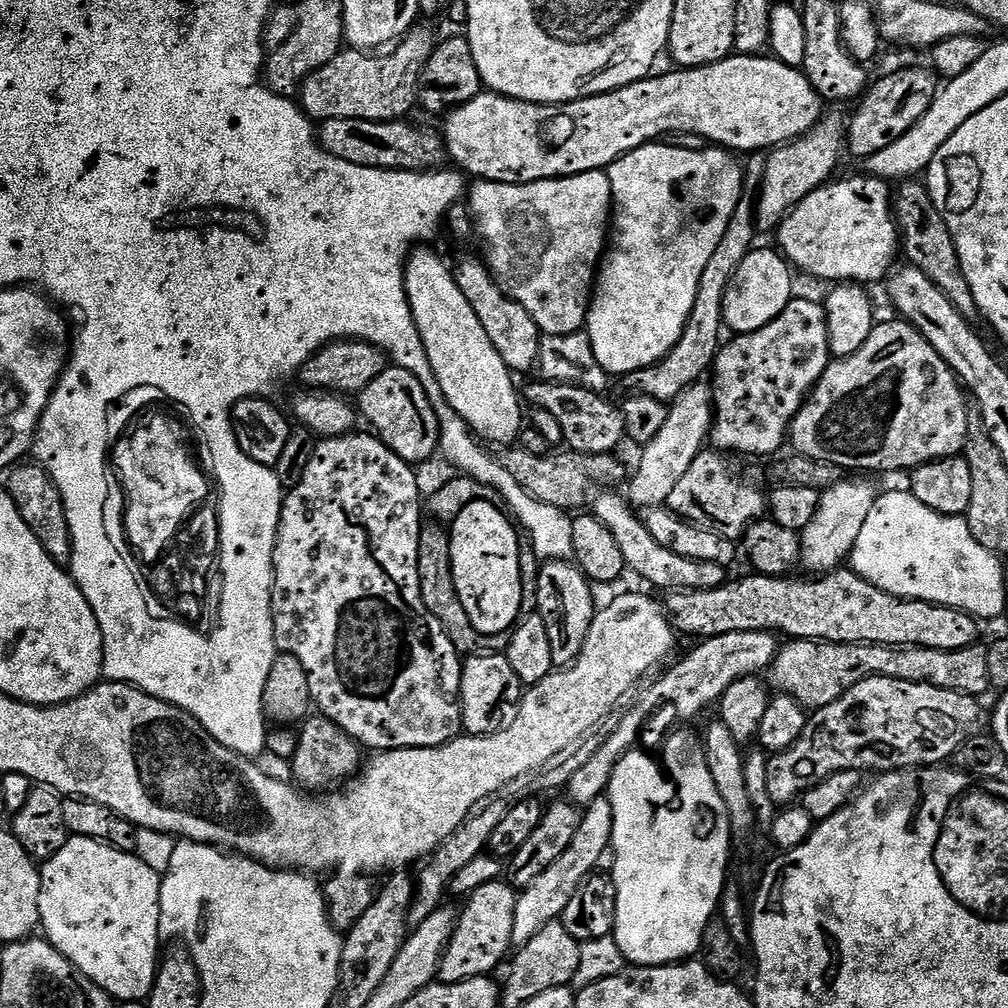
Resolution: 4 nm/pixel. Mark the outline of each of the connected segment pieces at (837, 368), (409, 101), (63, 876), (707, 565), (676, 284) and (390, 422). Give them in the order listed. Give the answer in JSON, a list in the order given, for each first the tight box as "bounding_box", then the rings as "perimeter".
[{"bounding_box":[790,318,970,474],"perimeter":[[[892,318],[892,321],[889,324],[880,324],[877,323],[875,327],[873,327],[872,333],[870,334],[870,338],[866,338],[866,342],[862,342],[862,350],[858,350],[854,354],[850,354],[849,356],[841,356],[839,358],[833,359],[831,363],[828,365],[828,369],[824,371],[822,374],[822,378],[819,382],[816,383],[815,388],[812,389],[808,394],[807,400],[805,400],[804,404],[798,410],[798,414],[792,419],[792,427],[790,429],[790,444],[793,444],[795,451],[799,453],[799,455],[805,456],[806,458],[814,458],[818,462],[830,462],[834,466],[838,466],[842,470],[848,470],[848,468],[861,468],[861,473],[864,474],[872,474],[868,472],[896,472],[899,468],[905,468],[905,470],[911,470],[919,466],[920,464],[925,464],[926,462],[930,462],[931,460],[941,460],[942,458],[946,458],[947,456],[959,456],[964,451],[964,443],[968,441],[968,409],[970,407],[969,401],[964,401],[964,396],[966,397],[965,389],[962,387],[958,377],[952,372],[952,368],[948,365],[947,362],[941,358],[937,352],[934,350],[934,346],[930,346],[930,342],[926,342],[926,338],[923,336],[921,332],[916,331],[915,328],[912,327],[911,324],[899,319]]]},{"bounding_box":[298,22,437,122],"perimeter":[[[420,22],[383,54],[342,50],[304,80],[298,89],[298,103],[304,115],[316,122],[334,118],[358,118],[366,122],[404,120],[407,112],[417,107],[422,70],[430,62],[437,43],[435,30]]]},{"bounding_box":[38,836,162,1001],"perimeter":[[[72,836],[48,860],[43,861],[40,868],[40,897],[38,906],[40,907],[40,928],[49,944],[53,944],[58,951],[71,962],[86,978],[90,978],[97,986],[112,997],[113,1001],[120,1000],[140,1000],[147,1001],[152,987],[156,981],[156,970],[158,967],[158,957],[162,952],[162,937],[160,934],[160,881],[162,876],[146,866],[146,863],[139,859],[135,852],[123,852],[109,844],[103,844],[100,840],[91,840],[85,836]]]},{"bounding_box":[590,490,726,590],"perimeter":[[[600,490],[595,493],[596,501],[590,504],[591,515],[596,516],[622,549],[624,567],[629,573],[641,576],[648,584],[667,590],[710,590],[722,586],[726,582],[725,565],[718,562],[702,562],[694,558],[682,558],[682,554],[674,554],[674,550],[666,550],[662,542],[657,542],[654,534],[646,530],[643,519],[634,511],[631,504],[616,490]]]},{"bounding_box":[586,142,746,378],"perimeter":[[[668,142],[644,144],[638,150],[627,152],[623,158],[613,162],[611,168],[607,169],[612,187],[611,219],[614,221],[614,227],[611,229],[610,243],[607,245],[596,274],[594,299],[588,305],[586,333],[590,346],[593,347],[594,357],[598,360],[598,365],[602,366],[602,370],[612,378],[616,378],[616,376],[627,378],[638,370],[657,364],[674,347],[678,338],[682,338],[686,322],[694,310],[694,298],[698,294],[702,270],[706,270],[706,262],[710,262],[714,250],[718,250],[718,242],[722,242],[722,234],[726,234],[726,226],[730,226],[730,218],[734,218],[734,210],[746,192],[745,169],[742,164],[736,161],[739,159],[731,151],[719,146],[708,146],[705,147],[705,152],[695,152],[692,148],[675,148],[672,144],[664,143]]]},{"bounding_box":[358,366,440,466],"perimeter":[[[389,366],[358,397],[358,412],[372,423],[371,431],[398,458],[413,466],[420,466],[423,460],[437,455],[440,447],[440,423],[426,390],[410,370]]]}]

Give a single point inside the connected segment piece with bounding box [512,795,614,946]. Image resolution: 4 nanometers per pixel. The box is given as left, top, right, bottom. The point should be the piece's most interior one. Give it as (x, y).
(544, 901)

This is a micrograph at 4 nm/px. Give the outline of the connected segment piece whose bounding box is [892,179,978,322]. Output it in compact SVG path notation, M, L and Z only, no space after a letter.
M915 179L905 180L895 189L892 200L892 214L896 218L896 231L904 256L911 267L917 268L950 300L950 306L958 310L969 322L977 319L974 294L970 294L970 282L966 282L966 274L962 274L962 266L958 258L958 250L954 246L954 238L934 202L930 198L927 187Z

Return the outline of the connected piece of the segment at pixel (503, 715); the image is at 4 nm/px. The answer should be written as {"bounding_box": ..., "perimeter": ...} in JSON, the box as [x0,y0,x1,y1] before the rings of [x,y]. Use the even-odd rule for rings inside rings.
{"bounding_box":[460,655,522,736],"perimeter":[[[469,655],[460,670],[460,712],[464,715],[463,731],[469,736],[489,736],[502,731],[515,718],[522,695],[520,679],[507,655],[480,655]]]}

